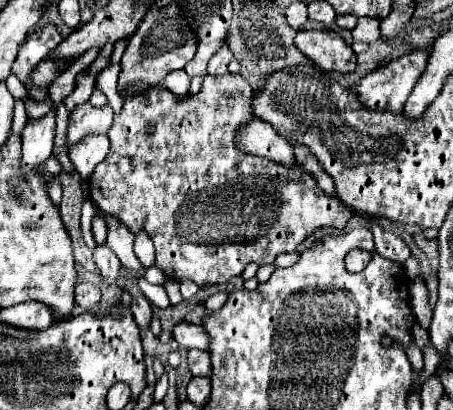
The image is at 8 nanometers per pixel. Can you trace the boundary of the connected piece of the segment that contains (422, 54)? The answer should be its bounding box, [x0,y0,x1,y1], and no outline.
[355,47,431,113]

